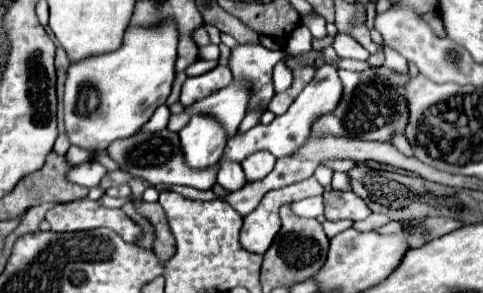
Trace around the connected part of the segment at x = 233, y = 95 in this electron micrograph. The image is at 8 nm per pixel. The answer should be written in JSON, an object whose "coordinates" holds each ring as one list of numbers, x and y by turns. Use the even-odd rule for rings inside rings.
{"coordinates":[[233,80,223,90,217,90,201,102,185,108,183,114,171,116,167,130,179,132,193,114,211,114,221,122,221,126,227,130,227,136,231,138,247,114,247,98,251,98,251,82]]}

